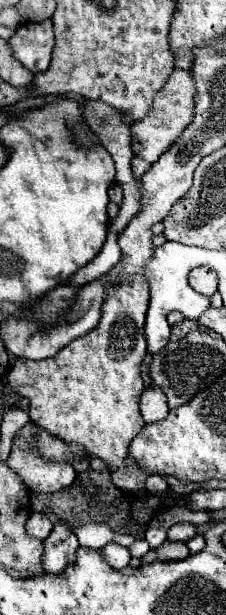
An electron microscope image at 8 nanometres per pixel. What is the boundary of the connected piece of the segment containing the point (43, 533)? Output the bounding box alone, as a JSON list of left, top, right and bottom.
[26,512,54,540]

